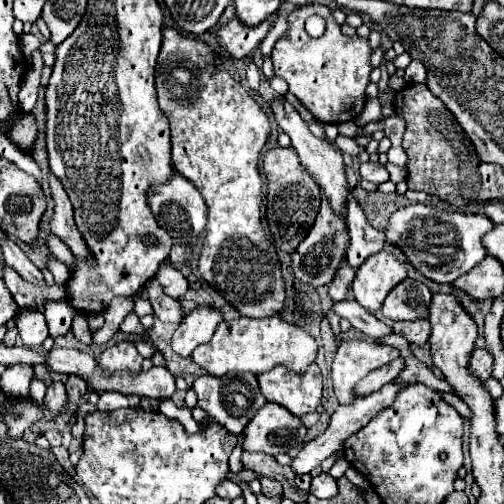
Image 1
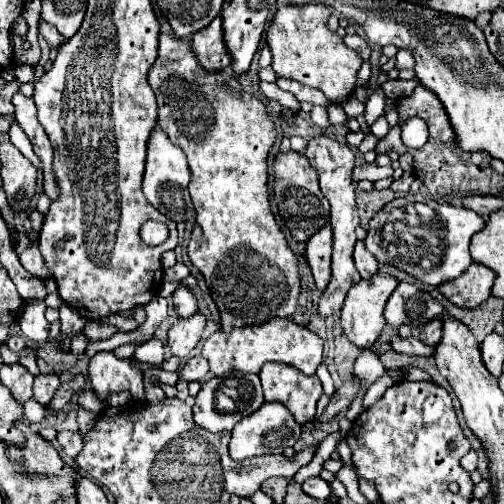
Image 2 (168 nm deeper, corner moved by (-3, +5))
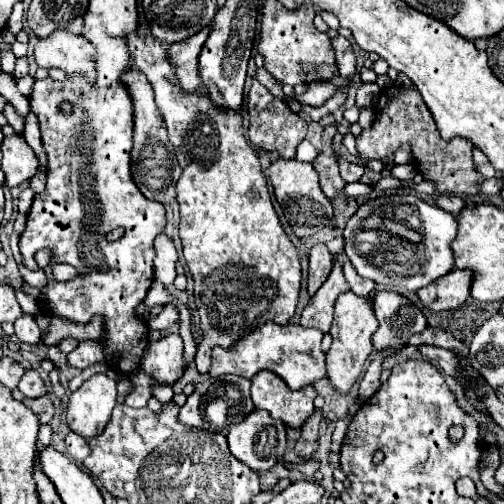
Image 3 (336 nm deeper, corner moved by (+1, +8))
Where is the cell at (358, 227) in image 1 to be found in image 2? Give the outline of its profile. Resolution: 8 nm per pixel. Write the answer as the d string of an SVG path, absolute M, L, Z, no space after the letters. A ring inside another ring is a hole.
M360 239L354 247L354 261L356 261L356 269L360 271L362 277L372 277L378 269L376 257L364 247L364 239Z

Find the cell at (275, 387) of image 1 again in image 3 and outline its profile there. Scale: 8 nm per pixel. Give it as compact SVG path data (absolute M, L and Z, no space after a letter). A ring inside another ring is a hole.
M262 370L252 378L252 402L260 410L268 410L272 418L284 422L286 428L302 428L314 414L314 386L290 390L274 372Z

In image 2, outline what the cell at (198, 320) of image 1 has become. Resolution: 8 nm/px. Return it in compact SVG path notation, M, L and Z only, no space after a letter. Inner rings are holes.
M200 311L198 315L192 315L188 319L178 319L168 331L168 347L172 355L180 359L188 357L192 349L198 345L204 327L206 327L206 315Z

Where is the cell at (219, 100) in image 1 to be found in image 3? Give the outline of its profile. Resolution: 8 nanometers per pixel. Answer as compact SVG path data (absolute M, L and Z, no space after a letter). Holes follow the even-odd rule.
M130 32L128 50L134 66L146 74L154 88L156 106L168 126L168 136L176 148L178 164L182 168L182 176L176 182L176 202L180 206L178 228L184 258L194 278L194 304L200 314L202 328L202 342L196 350L196 368L200 374L208 374L214 346L230 348L236 340L248 336L254 328L266 322L276 322L282 326L288 324L288 320L294 316L300 292L300 260L270 202L260 158L250 146L242 114L222 112L220 106L212 104L208 96L200 96L198 92L182 92L182 88L176 84L174 68L168 62L166 46L154 40L148 32Z

